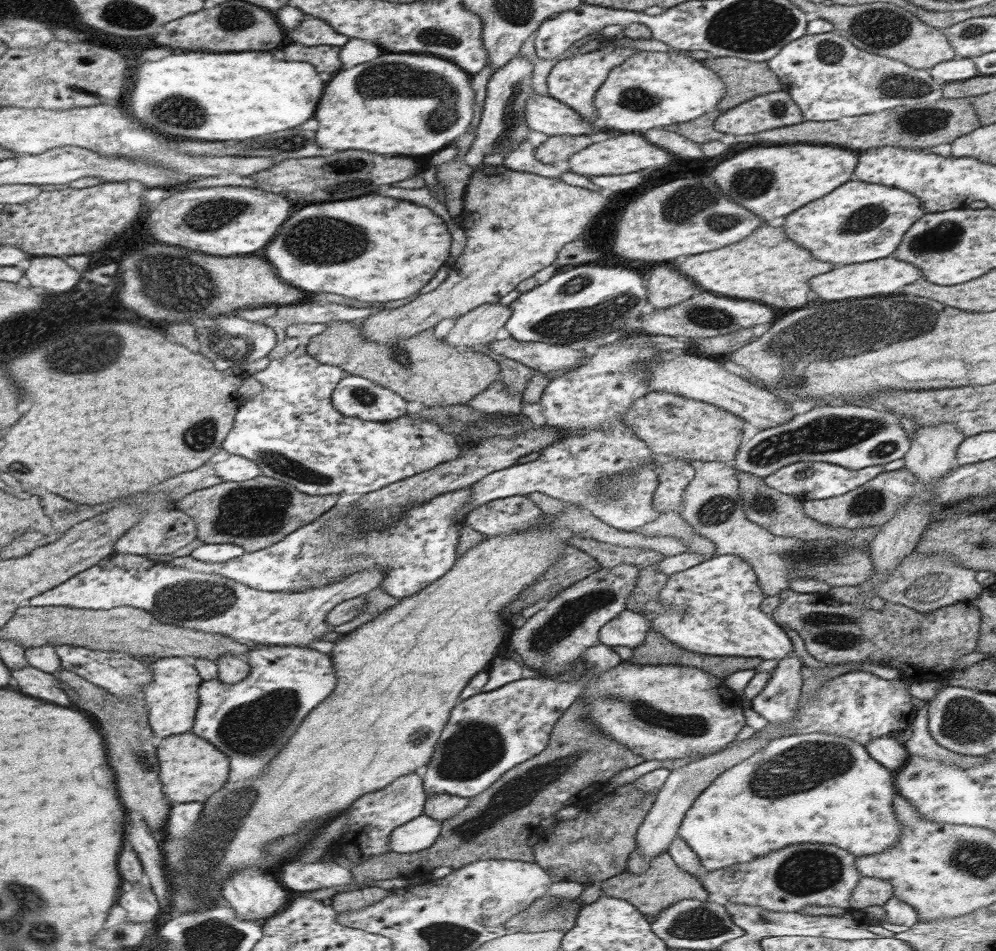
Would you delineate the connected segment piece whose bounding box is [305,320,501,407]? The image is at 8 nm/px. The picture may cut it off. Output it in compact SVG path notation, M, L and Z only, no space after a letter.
M334 321L324 333L312 336L305 343L308 352L320 362L341 366L352 375L363 375L380 386L393 388L407 401L422 402L426 407L468 406L499 380L501 371L498 362L488 355L435 338L432 328L392 344L380 344L364 338L361 321Z

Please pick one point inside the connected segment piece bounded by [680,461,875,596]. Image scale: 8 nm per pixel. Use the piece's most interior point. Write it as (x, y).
(713, 505)

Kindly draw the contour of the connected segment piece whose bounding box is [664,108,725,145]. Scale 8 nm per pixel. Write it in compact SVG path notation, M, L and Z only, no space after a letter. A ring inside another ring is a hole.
M718 108L716 112L706 113L700 116L700 118L696 118L696 122L684 122L684 124L668 125L664 128L667 131L686 136L688 140L692 140L692 142L698 145L711 141L720 141L725 134L714 130L714 121L720 114L722 112Z

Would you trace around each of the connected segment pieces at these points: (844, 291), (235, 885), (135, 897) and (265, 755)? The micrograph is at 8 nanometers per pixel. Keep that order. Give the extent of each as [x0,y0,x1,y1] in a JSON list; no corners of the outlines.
[[812,256,920,300],[224,869,293,923],[119,880,162,921],[192,646,339,782]]

